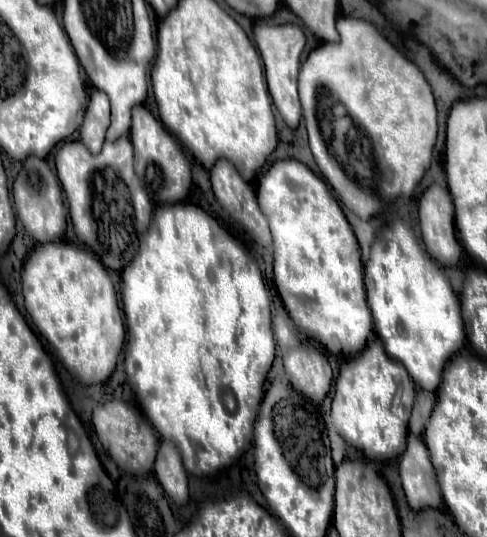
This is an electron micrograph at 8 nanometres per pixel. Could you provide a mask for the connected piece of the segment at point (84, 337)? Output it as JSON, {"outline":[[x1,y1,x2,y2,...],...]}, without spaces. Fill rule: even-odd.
{"outline":[[55,240,53,244,37,244,23,266,21,280,25,308,33,318,39,334,49,342,63,366,83,384,105,382,117,366,117,358,125,342,125,324,115,286,107,274,107,268,101,264,101,260,97,260,97,256,93,256,93,250,87,246,73,246,65,240]]}

